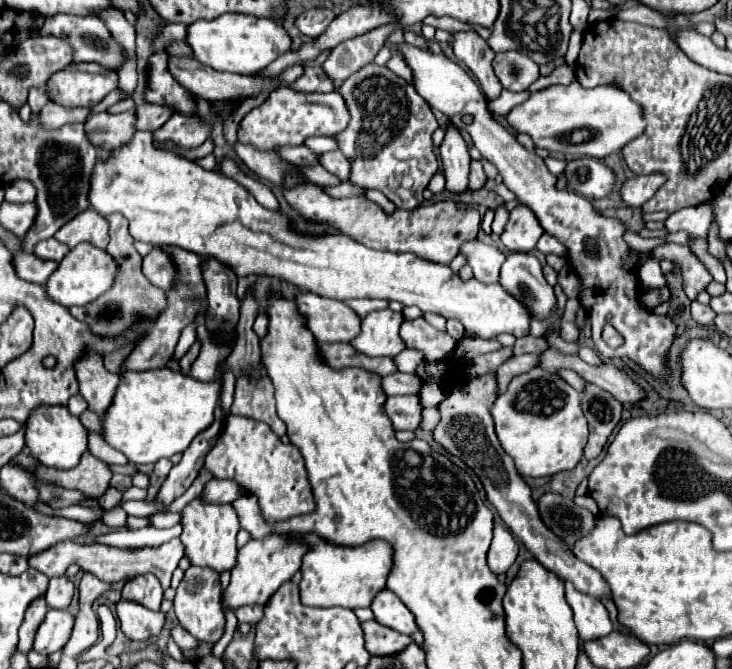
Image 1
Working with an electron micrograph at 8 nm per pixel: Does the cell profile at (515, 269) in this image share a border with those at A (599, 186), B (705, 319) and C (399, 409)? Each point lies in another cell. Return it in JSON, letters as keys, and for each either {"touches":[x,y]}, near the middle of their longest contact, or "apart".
{"A":"apart","B":"apart","C":"apart"}

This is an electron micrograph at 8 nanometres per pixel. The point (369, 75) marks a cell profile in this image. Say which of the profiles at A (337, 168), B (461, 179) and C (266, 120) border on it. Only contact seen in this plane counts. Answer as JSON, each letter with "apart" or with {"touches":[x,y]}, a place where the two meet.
{"A":{"touches":[347,160]},"B":{"touches":[438,158]},"C":{"touches":[346,109]}}

